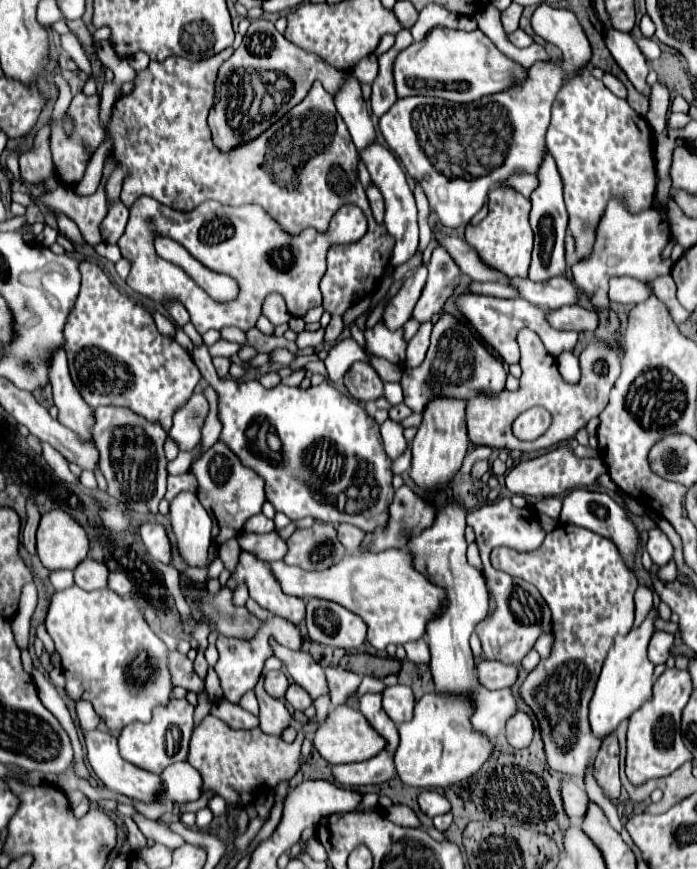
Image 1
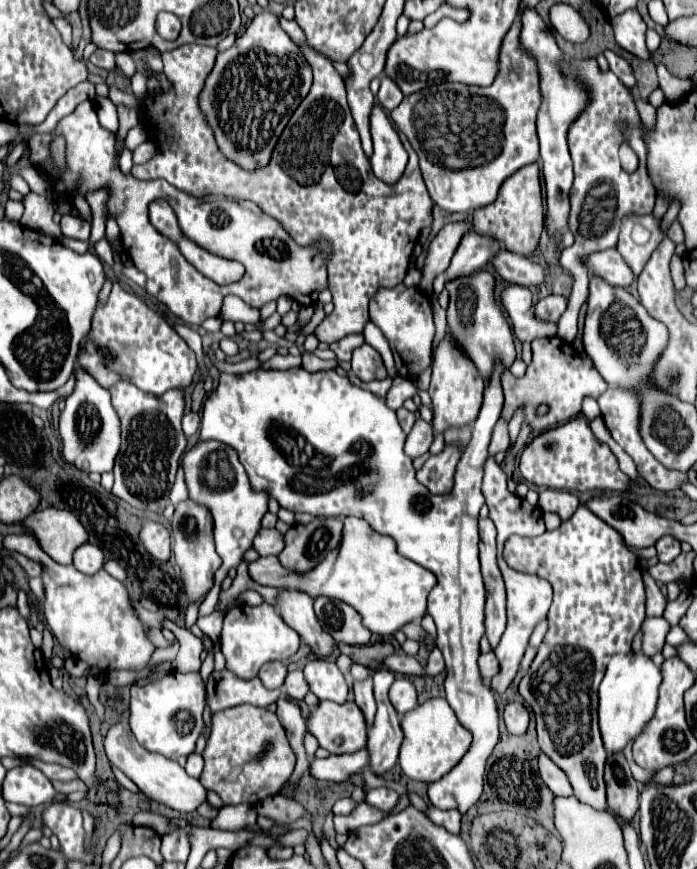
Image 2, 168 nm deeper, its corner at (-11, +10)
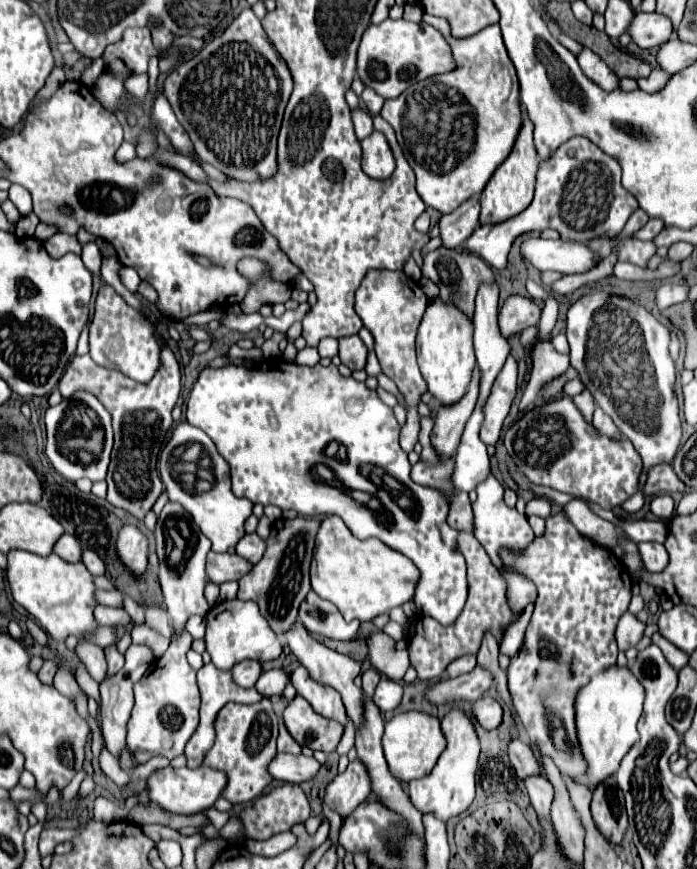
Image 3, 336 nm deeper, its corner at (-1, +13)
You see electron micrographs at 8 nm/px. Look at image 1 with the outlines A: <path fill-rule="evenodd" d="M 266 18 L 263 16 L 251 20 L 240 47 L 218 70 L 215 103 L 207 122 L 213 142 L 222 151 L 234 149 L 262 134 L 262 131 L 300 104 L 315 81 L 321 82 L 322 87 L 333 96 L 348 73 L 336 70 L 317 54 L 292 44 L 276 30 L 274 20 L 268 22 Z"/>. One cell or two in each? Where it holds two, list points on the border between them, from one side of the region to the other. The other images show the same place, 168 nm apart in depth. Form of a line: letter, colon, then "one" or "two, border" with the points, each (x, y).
A: one

